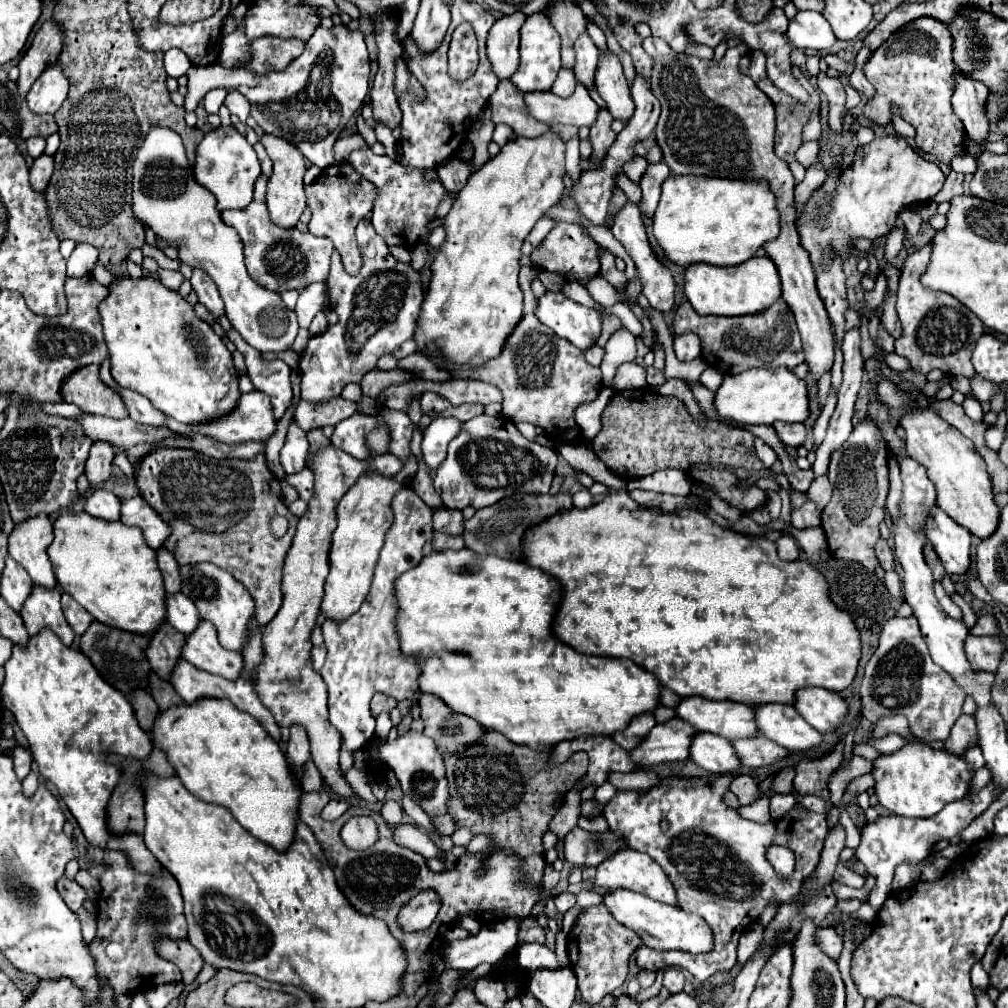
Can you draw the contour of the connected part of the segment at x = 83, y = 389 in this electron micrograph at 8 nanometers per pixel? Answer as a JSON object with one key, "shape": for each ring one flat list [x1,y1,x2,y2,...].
{"shape":[[89,364,77,372,71,372,61,384,61,396,65,402,77,404,89,414,111,418,129,416,119,392,101,382,97,364]]}

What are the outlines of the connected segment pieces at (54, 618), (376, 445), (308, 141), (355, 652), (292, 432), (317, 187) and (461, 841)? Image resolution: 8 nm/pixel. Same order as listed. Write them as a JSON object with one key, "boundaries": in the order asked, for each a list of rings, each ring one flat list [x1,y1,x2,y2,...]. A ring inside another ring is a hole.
{"boundaries":[[[39,584,33,586,33,594,25,600,21,608,21,618,25,622,25,628,29,634,39,632,41,628,49,626,65,646,71,646,73,642,73,630,69,628,63,610,61,610,61,590,57,588,41,588]],[[375,428,373,432,369,432,369,448,373,448,371,456,385,454,387,442,389,442,389,432,385,432,385,428]],[[345,24,333,28,317,28,315,34,305,44,305,52,295,58,283,72,269,72,265,76,257,76,239,68,223,68,221,64,211,66,191,66,187,72,187,94,185,108,195,110,201,98,213,88,225,88,227,92,241,92,251,102,251,116,263,128,263,132,281,136,295,144,307,160,311,160,321,170,333,164,333,144,349,126,349,120,363,106,365,96,369,92,369,52,365,46,365,38,361,30,349,30]],[[403,488,395,494,393,502,393,524,385,534,385,544,379,554,375,568,375,578,365,598,365,604,341,624,325,620,321,626,327,660,321,668,321,676,329,688,329,722,341,732,339,768,345,774,353,766,353,752,365,746,375,730,375,718,369,712,369,700,375,692,393,696,395,700,413,700,417,696,417,664,415,660,405,660,397,648,397,634,393,628,395,620,395,596,393,580,423,556,423,544,433,536,433,510,411,490]],[[293,422,289,426,289,440,285,440,285,446,281,450,281,466,285,468,285,472,293,474,305,468,305,458,307,458,307,436,301,428,297,428,297,424]],[[341,162,341,164,333,164,331,168,323,170,321,176,313,184,305,186,305,194,307,194,307,206,313,212,311,222,309,222,309,232,315,236,331,238,335,248,341,254,345,272,351,276,357,276,363,262,361,262,357,240,355,240,355,226,375,206,379,188,371,184,369,180,365,180,365,176,361,176,349,162]],[[463,827,457,829,452,835,451,839,455,846,467,846,471,840,471,831,470,829]]]}

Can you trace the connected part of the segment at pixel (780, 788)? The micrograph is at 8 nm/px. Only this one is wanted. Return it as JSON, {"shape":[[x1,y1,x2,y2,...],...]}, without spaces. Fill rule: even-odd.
{"shape":[[787,766,783,768,777,776,775,776,775,782,773,782,773,790,779,792,779,794,789,794,793,790,791,782,795,778,795,766]]}

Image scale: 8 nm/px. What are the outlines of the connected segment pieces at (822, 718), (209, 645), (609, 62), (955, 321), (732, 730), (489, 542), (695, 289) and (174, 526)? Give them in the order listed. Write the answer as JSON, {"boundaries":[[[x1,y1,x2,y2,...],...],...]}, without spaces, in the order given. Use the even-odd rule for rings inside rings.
{"boundaries":[[[799,688,793,706,819,732,835,730,847,714,847,702,825,688]],[[199,620,197,628,191,634,187,634,185,644,181,648,181,656,193,666,229,680,239,678,243,670,241,652,221,648,217,632,207,620]],[[605,50,599,54,595,86,599,96,607,102,607,110,613,114,613,118,621,118,621,120,631,118,633,100,629,94,627,80,623,76,621,58,611,50]],[[923,246,921,250,913,252,901,268,897,312,903,326,903,334,901,338,895,340,895,352,907,358,911,368,917,372,927,374,933,368,941,368,945,374,951,376,973,378,975,370,971,364,971,352,975,348,977,338,985,332,985,326,959,300,955,300,945,292,929,290,919,282,919,276,925,270,927,262,929,262,929,246]],[[687,696,681,698,673,710,677,718,689,722,693,728,725,736,727,740,749,738,757,734,753,710,747,704,729,700,715,702,701,696]],[[559,492,559,494,517,494,511,498,505,498,493,506,481,508,475,512,473,518,465,520,465,546,479,552,479,554,495,554,499,558,509,558,509,560,523,560,521,556,521,536,523,532,539,524,541,520,553,516,559,510,567,510,573,506,573,498,569,492]],[[755,256,749,262,729,268,697,264,685,270,685,296,697,314,751,316,767,310,781,298,781,280,769,256]],[[159,446,153,452,145,454,135,466,135,484,139,488,141,498,159,512,159,516,171,526,171,536,165,540,165,548,177,556,179,564,197,564,197,562,213,562,223,570,229,570,253,596,257,602,257,622,267,626,283,604,283,562,285,548,289,552,291,540,295,534,297,518,287,510,281,500,281,490,277,486,277,494,273,492,271,500,271,480,275,476,267,470,265,454,253,460,217,460,187,448,165,448],[273,516,285,516,289,520,289,530,283,538,275,538,271,532]]]}

